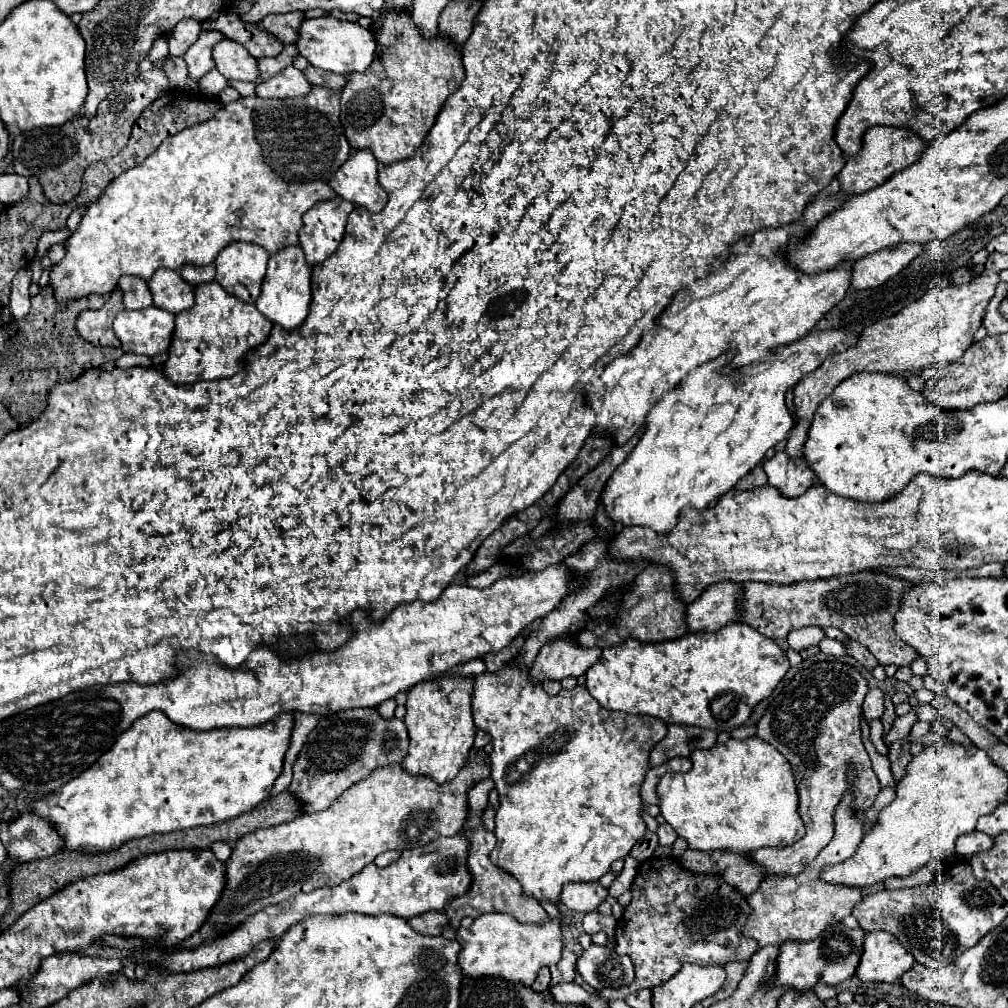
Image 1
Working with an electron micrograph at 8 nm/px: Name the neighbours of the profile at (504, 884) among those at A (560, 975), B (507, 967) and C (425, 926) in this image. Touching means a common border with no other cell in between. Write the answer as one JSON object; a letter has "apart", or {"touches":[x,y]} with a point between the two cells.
{"A":"apart","B":{"touches":[512,916]},"C":{"touches":[448,917]}}

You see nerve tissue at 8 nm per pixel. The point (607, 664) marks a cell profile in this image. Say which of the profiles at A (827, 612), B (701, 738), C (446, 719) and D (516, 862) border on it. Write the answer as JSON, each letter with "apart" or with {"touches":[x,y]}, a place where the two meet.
{"A":{"touches":[757,630]},"B":{"touches":[694,725]},"C":"apart","D":{"touches":[623,711]}}

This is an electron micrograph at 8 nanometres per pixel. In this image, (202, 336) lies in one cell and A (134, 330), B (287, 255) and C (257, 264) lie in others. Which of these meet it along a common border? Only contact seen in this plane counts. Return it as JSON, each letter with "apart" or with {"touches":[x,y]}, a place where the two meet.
{"A":{"touches":[172,333]},"B":{"touches":[262,313]},"C":{"touches":[231,293]}}

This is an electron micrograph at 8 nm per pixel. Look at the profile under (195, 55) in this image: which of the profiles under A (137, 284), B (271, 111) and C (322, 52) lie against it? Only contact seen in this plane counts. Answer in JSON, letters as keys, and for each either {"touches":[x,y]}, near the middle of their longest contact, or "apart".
{"A":"apart","B":"apart","C":"apart"}

